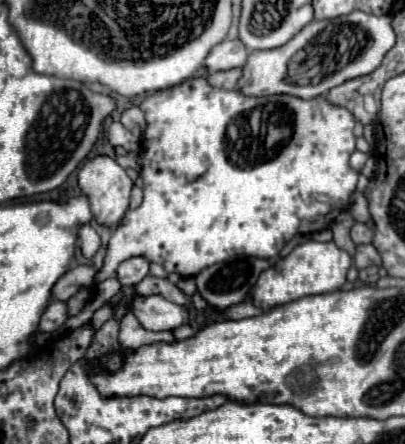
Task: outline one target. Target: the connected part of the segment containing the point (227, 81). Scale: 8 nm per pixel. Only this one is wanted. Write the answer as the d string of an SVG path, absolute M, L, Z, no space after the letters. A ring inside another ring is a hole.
M230 69L230 71L220 71L220 73L210 73L208 83L220 89L236 89L240 77L242 77L242 69Z

